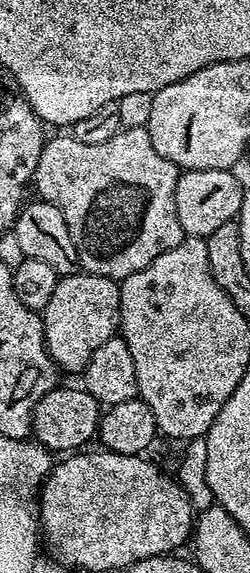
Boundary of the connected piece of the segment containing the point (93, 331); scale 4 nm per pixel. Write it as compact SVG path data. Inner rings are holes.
M88 273L60 276L41 320L45 326L45 344L53 362L62 372L84 372L91 361L91 353L95 353L103 341L118 334L121 326L121 289L118 280Z

